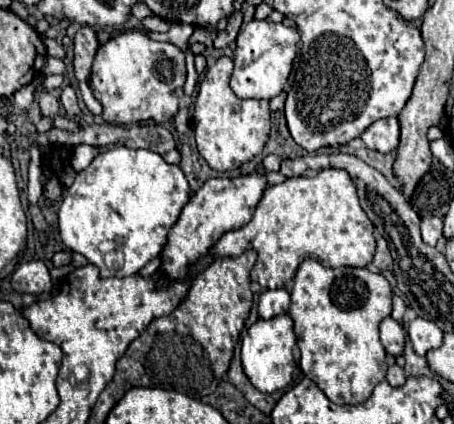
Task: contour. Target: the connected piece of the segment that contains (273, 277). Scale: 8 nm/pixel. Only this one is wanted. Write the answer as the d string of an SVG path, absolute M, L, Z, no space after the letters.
M322 169L314 177L290 177L264 191L254 217L240 229L224 233L212 245L210 257L232 257L236 251L254 249L258 261L252 269L262 289L280 289L292 281L306 257L318 259L324 267L366 267L376 249L374 227L358 203L356 187L344 169Z

